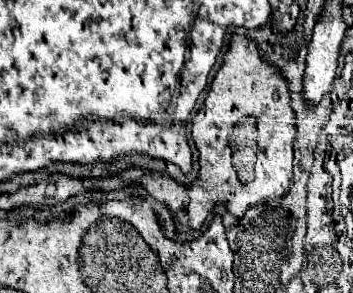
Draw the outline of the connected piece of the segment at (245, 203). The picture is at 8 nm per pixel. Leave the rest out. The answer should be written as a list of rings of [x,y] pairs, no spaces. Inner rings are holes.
[[[232,34],[224,64],[214,76],[208,98],[192,122],[192,140],[196,140],[200,152],[200,174],[190,186],[178,184],[176,180],[168,182],[160,172],[146,172],[140,166],[130,166],[120,174],[98,178],[56,174],[56,200],[62,202],[84,190],[116,190],[128,182],[142,182],[156,200],[172,210],[180,232],[188,228],[196,230],[216,202],[224,202],[230,214],[244,216],[248,206],[284,196],[292,178],[294,136],[296,114],[290,104],[290,84],[286,76],[262,56],[260,46],[250,36]],[[80,186],[84,190],[80,190]]]

